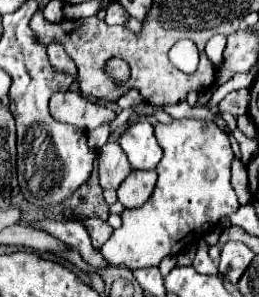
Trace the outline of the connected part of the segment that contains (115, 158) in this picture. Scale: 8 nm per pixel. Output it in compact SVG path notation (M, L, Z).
M104 147L98 155L98 177L102 189L118 189L122 179L132 171L120 147Z

